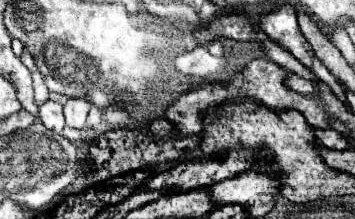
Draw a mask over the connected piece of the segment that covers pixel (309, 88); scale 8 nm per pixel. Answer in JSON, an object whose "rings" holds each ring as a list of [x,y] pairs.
{"rings":[[[288,73],[284,83],[288,83],[288,89],[300,93],[300,95],[306,95],[306,97],[316,97],[316,85],[312,81],[306,81],[302,77],[298,77],[296,73]]]}

